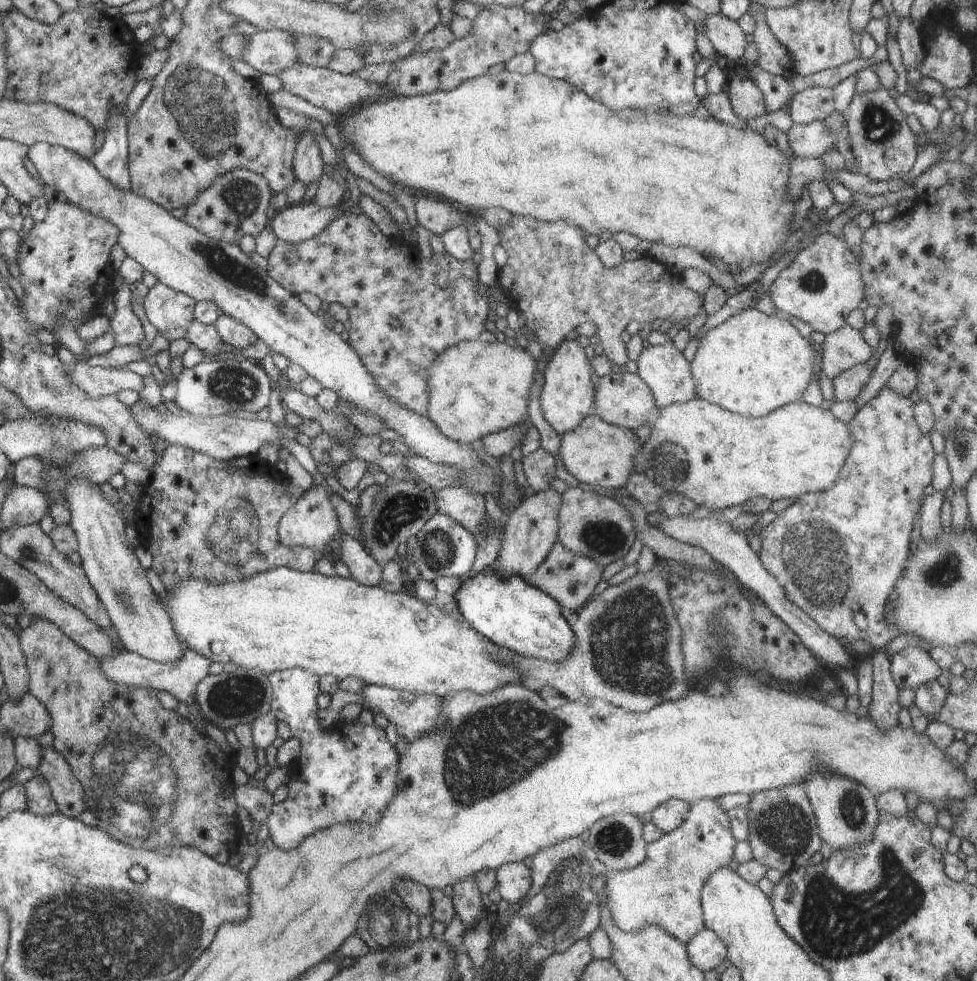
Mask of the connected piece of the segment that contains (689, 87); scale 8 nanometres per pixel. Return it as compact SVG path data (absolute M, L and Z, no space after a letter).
M656 4L654 8L648 8L644 12L638 12L638 10L622 12L620 10L616 14L616 20L614 18L608 20L608 16L602 16L600 10L592 16L594 16L594 22L590 22L590 16L584 15L574 24L565 26L558 32L547 28L531 42L529 53L534 57L535 71L538 74L569 82L610 110L640 109L650 114L658 110L662 111L663 115L678 116L698 113L701 100L694 91L694 79L696 78L694 71L697 65L692 59L698 47L696 25L678 7L670 4Z

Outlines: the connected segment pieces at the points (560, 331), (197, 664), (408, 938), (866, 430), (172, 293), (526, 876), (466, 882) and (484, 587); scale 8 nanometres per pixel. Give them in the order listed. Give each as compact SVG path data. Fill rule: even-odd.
M514 215L510 225L496 230L499 232L499 244L508 255L507 263L499 269L500 286L515 297L518 310L526 317L525 326L533 332L536 340L555 350L574 328L584 322L593 322L598 328L595 342L602 346L606 358L616 369L623 369L629 360L620 334L630 321L644 324L654 320L670 320L673 325L684 324L683 330L687 330L686 326L692 318L705 312L703 294L682 285L680 275L675 276L672 268L652 256L639 256L636 260L624 260L612 268L601 268L598 255L586 245L585 232L569 222L542 222Z
M186 647L181 659L175 663L161 663L153 659L147 659L139 654L126 649L120 650L114 657L98 659L103 673L115 683L126 686L150 687L153 689L170 692L178 702L184 702L187 706L195 702L195 690L197 684L209 674L211 663L199 652Z
M394 890L378 893L366 901L364 912L360 915L355 932L370 950L402 950L420 939L419 916L406 906Z
M882 387L882 390L872 397L870 402L867 402L854 416L854 420L851 420L847 425L849 433L851 434L851 446L850 452L846 457L844 466L838 475L838 480L834 484L832 490L828 492L820 492L820 494L804 494L800 495L796 502L784 509L782 512L778 512L773 517L773 520L767 521L767 526L763 528L758 534L762 541L761 551L758 553L761 563L764 568L774 576L774 578L780 583L780 586L784 589L786 598L801 608L810 618L813 618L821 627L826 631L826 634L832 635L838 639L838 642L856 642L865 641L869 642L874 650L884 649L885 646L891 642L896 636L896 632L890 627L887 620L884 618L885 607L890 602L890 596L892 590L895 587L898 577L905 569L906 558L910 551L910 532L912 532L912 523L916 518L916 513L920 508L920 498L924 495L924 488L930 486L933 477L932 465L934 462L934 448L932 447L932 441L930 436L925 435L919 429L916 420L914 419L914 407L915 403L911 398L894 392L894 389L890 387ZM851 606L861 606L864 616L868 620L868 628L860 630L852 618L850 611Z
M158 282L145 296L143 305L158 334L172 341L187 335L195 303L187 294Z
M506 863L496 869L496 890L508 903L517 903L532 886L531 868L525 863Z
M474 876L459 880L452 885L455 914L460 916L466 929L471 929L484 914L481 892Z
M494 568L484 569L478 574L463 578L453 597L460 614L467 620L467 623L500 649L548 662L564 660L573 649L574 633L560 613L561 606L549 594L529 583L528 579L522 578L520 575L501 577L494 572Z

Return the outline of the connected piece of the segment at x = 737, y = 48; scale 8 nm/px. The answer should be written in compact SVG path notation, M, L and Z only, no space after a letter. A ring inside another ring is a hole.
M719 12L706 18L702 30L705 37L713 44L716 53L734 62L743 61L742 54L748 43L737 21L730 20Z

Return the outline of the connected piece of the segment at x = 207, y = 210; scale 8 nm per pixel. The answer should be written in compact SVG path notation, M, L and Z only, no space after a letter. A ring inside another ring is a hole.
M236 169L227 172L215 180L215 185L199 192L195 201L187 207L186 221L203 232L208 238L238 244L246 234L255 238L268 228L271 215L270 199L274 193L266 179L248 169Z

